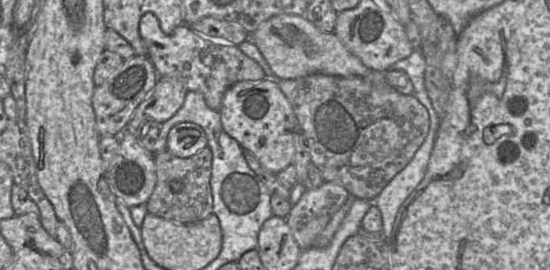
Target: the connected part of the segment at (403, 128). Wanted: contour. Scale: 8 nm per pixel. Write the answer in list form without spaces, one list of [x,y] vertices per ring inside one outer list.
[[[373,71],[368,75],[368,77],[340,77],[324,74],[313,74],[294,80],[280,80],[278,86],[291,104],[298,121],[300,131],[306,138],[306,143],[311,156],[311,163],[318,168],[324,180],[324,183],[318,188],[304,190],[299,200],[292,205],[290,213],[285,218],[299,247],[301,250],[306,250],[312,247],[312,243],[315,238],[325,229],[333,215],[346,203],[350,197],[361,200],[373,200],[378,194],[381,193],[386,185],[410,163],[415,153],[424,143],[428,135],[430,128],[429,113],[414,95],[402,95],[392,88],[388,84],[384,72]]]

